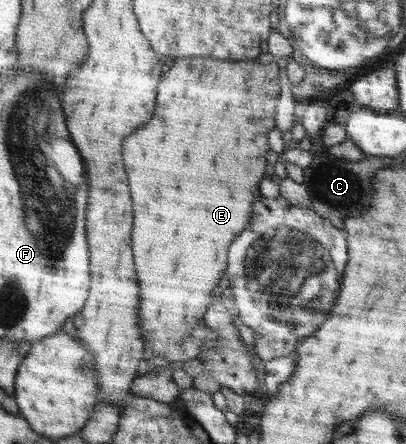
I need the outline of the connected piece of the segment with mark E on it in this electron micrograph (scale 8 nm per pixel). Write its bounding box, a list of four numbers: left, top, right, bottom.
[124,57,281,363]

